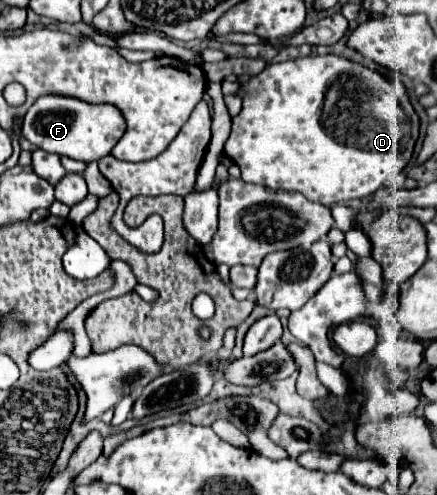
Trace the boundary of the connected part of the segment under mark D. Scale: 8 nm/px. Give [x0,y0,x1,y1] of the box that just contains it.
[224,56,418,206]

